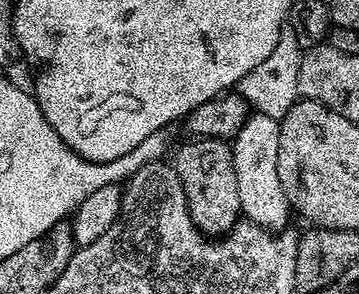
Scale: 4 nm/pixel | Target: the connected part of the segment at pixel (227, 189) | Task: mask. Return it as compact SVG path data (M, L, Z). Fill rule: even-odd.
M211 135L200 137L197 141L188 141L177 151L174 168L184 188L190 219L197 231L213 239L230 233L242 217L238 199L238 175L234 175L231 144Z

